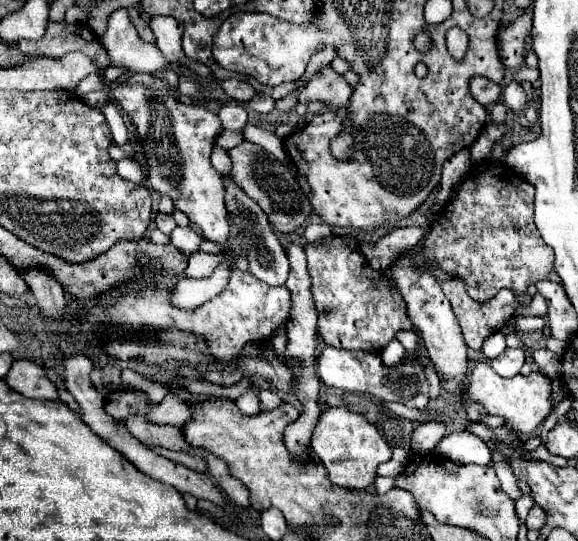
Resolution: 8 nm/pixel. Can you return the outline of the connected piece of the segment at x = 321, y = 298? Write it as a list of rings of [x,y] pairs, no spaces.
[[[330,237],[322,243],[310,243],[306,255],[318,311],[318,333],[326,345],[378,353],[394,339],[396,331],[412,329],[402,295],[390,285],[384,273],[370,267],[352,241]]]

